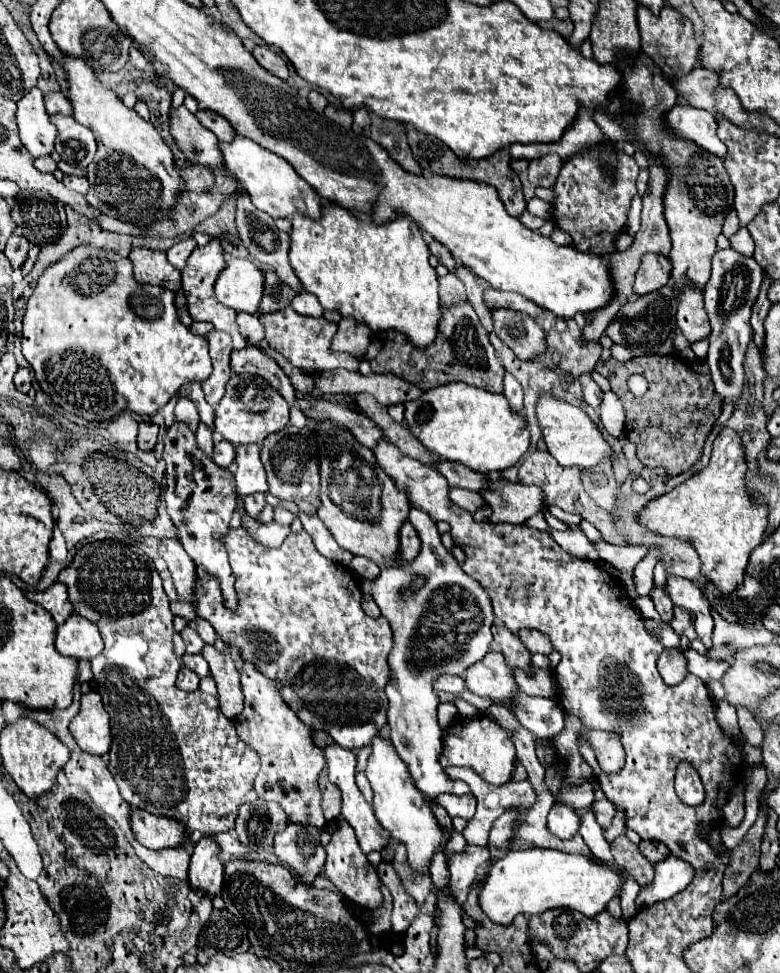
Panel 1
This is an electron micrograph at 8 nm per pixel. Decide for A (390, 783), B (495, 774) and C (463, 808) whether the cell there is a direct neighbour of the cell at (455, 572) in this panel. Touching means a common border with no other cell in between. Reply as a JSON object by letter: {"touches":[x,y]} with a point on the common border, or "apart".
{"A":{"touches":[408,769]},"B":{"touches":[440,750]},"C":{"touches":[451,793]}}

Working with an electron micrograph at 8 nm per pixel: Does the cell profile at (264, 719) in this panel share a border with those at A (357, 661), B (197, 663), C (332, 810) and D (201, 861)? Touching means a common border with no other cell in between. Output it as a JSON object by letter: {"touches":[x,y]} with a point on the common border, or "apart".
{"A":{"touches":[280,693]},"B":"apart","C":{"touches":[321,794]},"D":"apart"}

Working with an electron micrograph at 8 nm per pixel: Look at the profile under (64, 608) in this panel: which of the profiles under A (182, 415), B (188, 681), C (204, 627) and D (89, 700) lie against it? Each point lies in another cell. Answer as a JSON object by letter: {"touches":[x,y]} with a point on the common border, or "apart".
{"A":"apart","B":"apart","C":"apart","D":"apart"}

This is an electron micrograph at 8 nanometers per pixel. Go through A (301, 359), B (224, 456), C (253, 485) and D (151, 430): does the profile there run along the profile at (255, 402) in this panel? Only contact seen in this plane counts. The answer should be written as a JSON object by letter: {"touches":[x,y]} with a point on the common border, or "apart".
{"A":"apart","B":{"touches":[229,442]},"C":{"touches":[248,443]},"D":"apart"}

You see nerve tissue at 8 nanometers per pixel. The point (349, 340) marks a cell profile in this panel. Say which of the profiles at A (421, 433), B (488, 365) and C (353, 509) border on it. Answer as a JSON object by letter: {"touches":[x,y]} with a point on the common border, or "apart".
{"A":"apart","B":{"touches":[367,345]},"C":"apart"}

